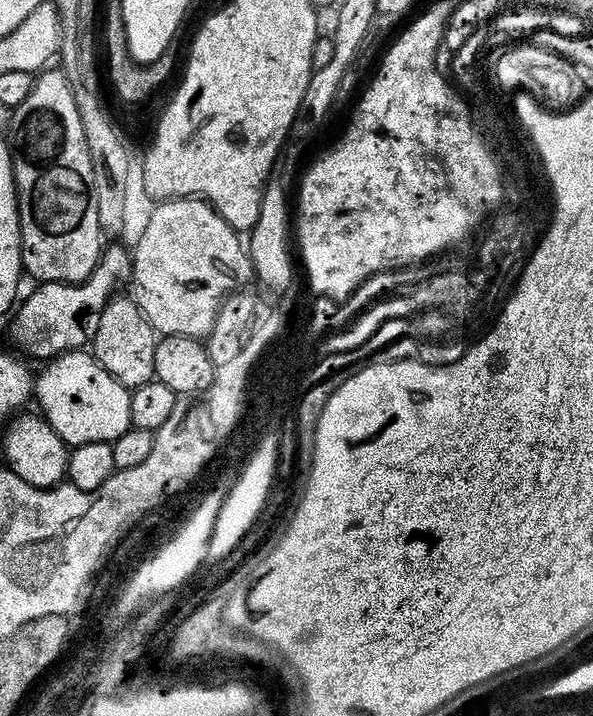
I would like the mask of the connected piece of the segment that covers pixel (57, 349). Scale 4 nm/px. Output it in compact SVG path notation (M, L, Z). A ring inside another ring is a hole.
M104 254L96 263L96 268L90 274L90 278L86 278L82 282L77 284L37 283L36 289L25 300L23 297L15 309L16 317L12 320L12 340L17 344L15 347L25 357L37 356L40 362L47 362L54 356L60 356L63 352L83 349L90 340L89 325L87 328L84 323L88 319L89 323L93 318L99 316L109 300L113 299L114 293L117 291L117 289L115 290L116 283L119 280L120 272L116 269L115 258Z

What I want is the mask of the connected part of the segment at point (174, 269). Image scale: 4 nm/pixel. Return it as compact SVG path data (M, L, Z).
M177 198L174 200L166 200L157 203L153 207L150 214L149 222L146 225L146 230L142 233L142 238L135 244L132 253L132 292L131 295L143 312L144 317L150 322L150 326L160 336L195 336L204 338L212 331L215 324L216 315L219 313L220 304L223 303L228 296L233 295L237 291L239 284L244 284L249 279L253 279L252 261L248 255L248 250L243 239L239 240L237 229L232 228L227 222L220 217L220 213L203 198Z

